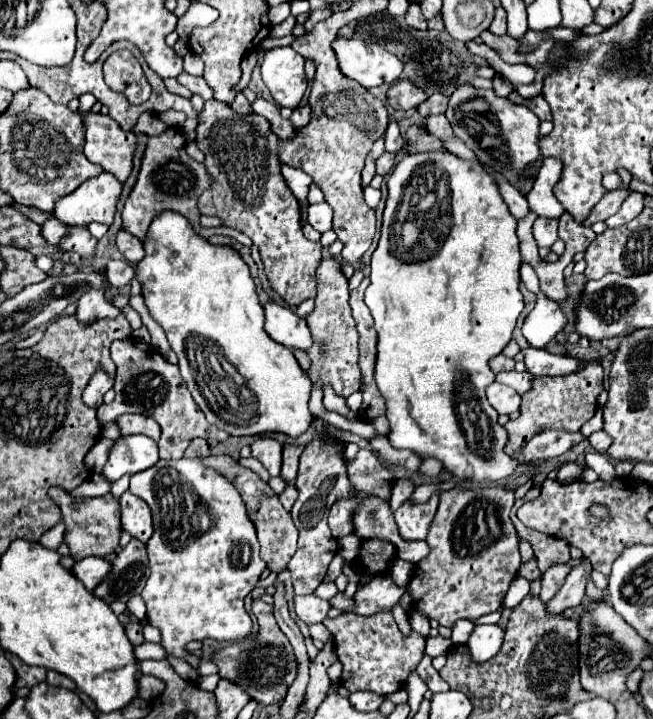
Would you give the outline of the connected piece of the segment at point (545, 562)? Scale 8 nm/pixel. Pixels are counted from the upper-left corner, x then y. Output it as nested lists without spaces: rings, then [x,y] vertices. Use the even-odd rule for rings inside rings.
[[[533,485],[522,499],[517,499],[511,509],[510,518],[518,531],[518,537],[530,541],[532,549],[534,549],[534,557],[538,561],[540,571],[548,571],[548,567],[552,567],[552,563],[566,563],[570,559],[570,545],[566,541],[556,539],[552,535],[544,535],[538,531],[530,531],[526,529],[523,523],[518,519],[517,510],[524,504],[524,501],[531,501],[540,496],[541,486]]]

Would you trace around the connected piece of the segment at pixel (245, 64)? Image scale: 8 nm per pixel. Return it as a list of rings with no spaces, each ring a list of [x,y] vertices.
[[[256,52],[247,53],[241,63],[242,76],[238,85],[234,87],[236,91],[241,92],[244,88],[247,87],[251,74],[253,72],[254,67],[257,65],[258,55]]]

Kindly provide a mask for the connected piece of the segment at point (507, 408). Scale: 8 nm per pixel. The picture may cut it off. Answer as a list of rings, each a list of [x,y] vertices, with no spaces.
[[[492,383],[486,389],[486,397],[500,415],[510,415],[520,409],[520,395],[512,387],[506,387],[502,383]]]

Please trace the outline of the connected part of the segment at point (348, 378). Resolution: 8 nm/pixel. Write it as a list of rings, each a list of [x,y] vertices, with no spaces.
[[[330,257],[322,259],[316,279],[318,279],[318,295],[316,295],[316,307],[306,317],[306,323],[312,333],[312,347],[308,349],[308,357],[312,361],[308,369],[308,377],[314,385],[320,385],[322,389],[326,385],[332,385],[334,393],[340,397],[348,397],[350,393],[360,389],[360,369],[358,369],[358,331],[354,327],[352,319],[352,307],[348,307],[348,279],[344,277],[340,269],[340,261]]]

